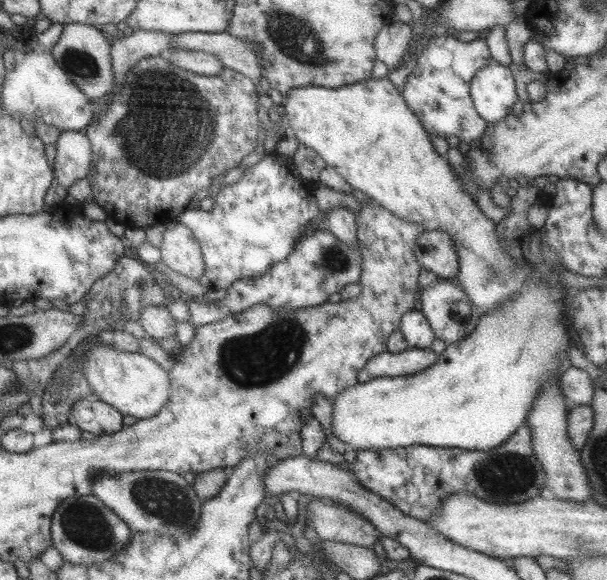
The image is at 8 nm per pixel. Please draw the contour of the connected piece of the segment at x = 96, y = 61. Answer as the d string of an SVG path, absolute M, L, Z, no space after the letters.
M80 23L64 25L60 38L50 50L56 62L69 74L72 82L80 87L91 100L106 96L113 87L113 64L111 61L112 37L99 27Z

